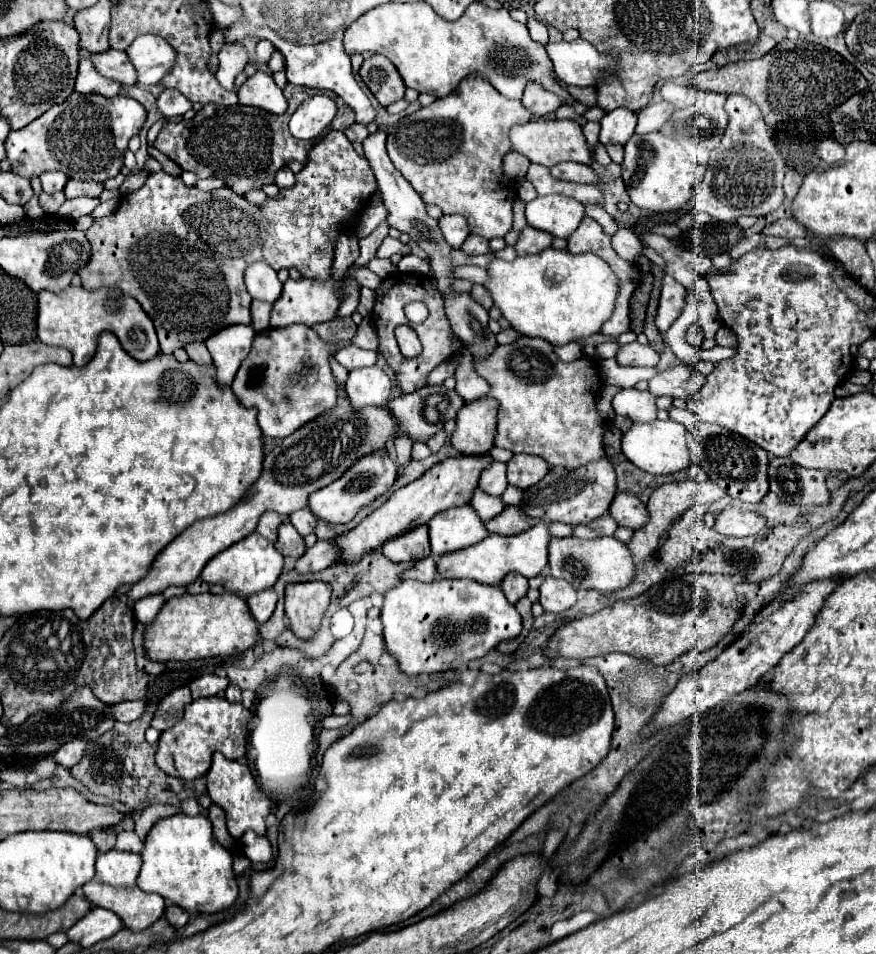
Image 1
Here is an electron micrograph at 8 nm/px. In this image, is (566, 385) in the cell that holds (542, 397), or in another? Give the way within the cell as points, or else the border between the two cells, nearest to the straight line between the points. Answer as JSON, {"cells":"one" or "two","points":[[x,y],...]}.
{"cells":"one","points":[[551,386]]}

